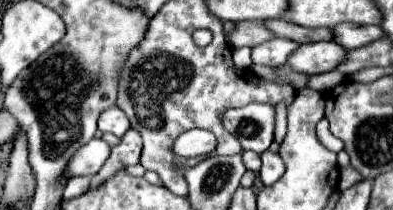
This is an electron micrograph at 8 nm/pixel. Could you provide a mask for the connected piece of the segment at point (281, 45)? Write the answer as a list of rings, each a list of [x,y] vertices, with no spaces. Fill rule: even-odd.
[[[275,37],[275,39],[265,41],[263,45],[257,45],[255,49],[251,49],[251,59],[257,65],[273,63],[271,67],[281,67],[281,65],[285,65],[287,55],[297,47],[299,47],[299,43],[295,43],[295,41]]]

